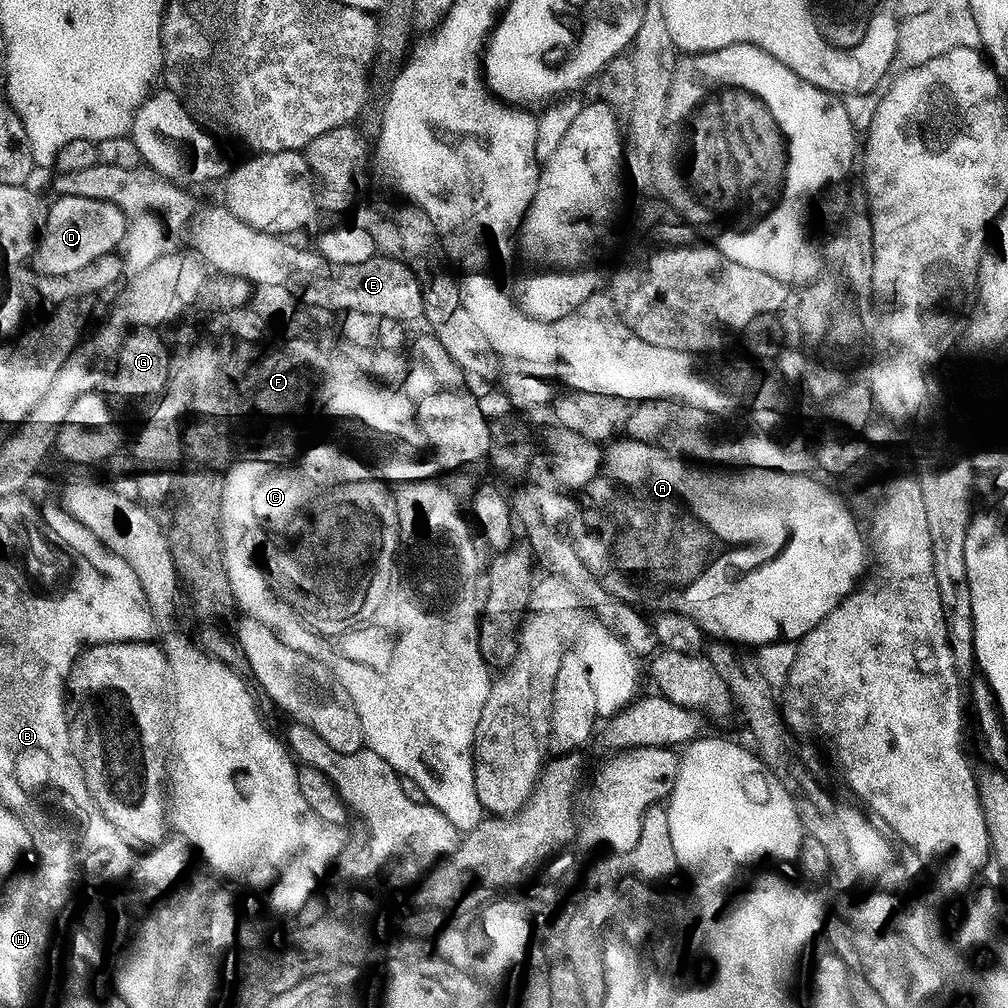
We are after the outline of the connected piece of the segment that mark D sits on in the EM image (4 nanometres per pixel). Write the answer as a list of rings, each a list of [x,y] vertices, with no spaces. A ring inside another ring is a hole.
[[[56,196],[53,201],[53,204],[49,203],[47,205],[46,215],[42,221],[42,231],[39,233],[36,247],[33,248],[30,257],[30,264],[33,264],[33,266],[37,268],[37,273],[39,273],[40,276],[70,276],[78,274],[83,268],[90,266],[98,258],[111,256],[119,249],[123,234],[126,232],[129,217],[118,206],[114,206],[110,202],[99,200],[98,198],[78,198],[77,196]]]

